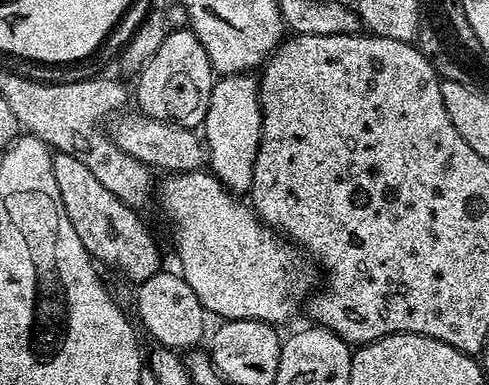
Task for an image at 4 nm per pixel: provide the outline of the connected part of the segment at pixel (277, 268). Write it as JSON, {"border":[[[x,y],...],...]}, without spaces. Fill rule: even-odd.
{"border":[[[207,169],[172,172],[161,178],[164,179],[160,182],[160,206],[172,221],[176,254],[180,257],[179,273],[186,284],[194,288],[194,296],[198,296],[209,315],[217,314],[220,320],[253,318],[259,322],[281,324],[291,316],[294,308],[299,304],[301,307],[313,289],[313,267],[291,241],[269,230],[247,201],[227,190]]]}

